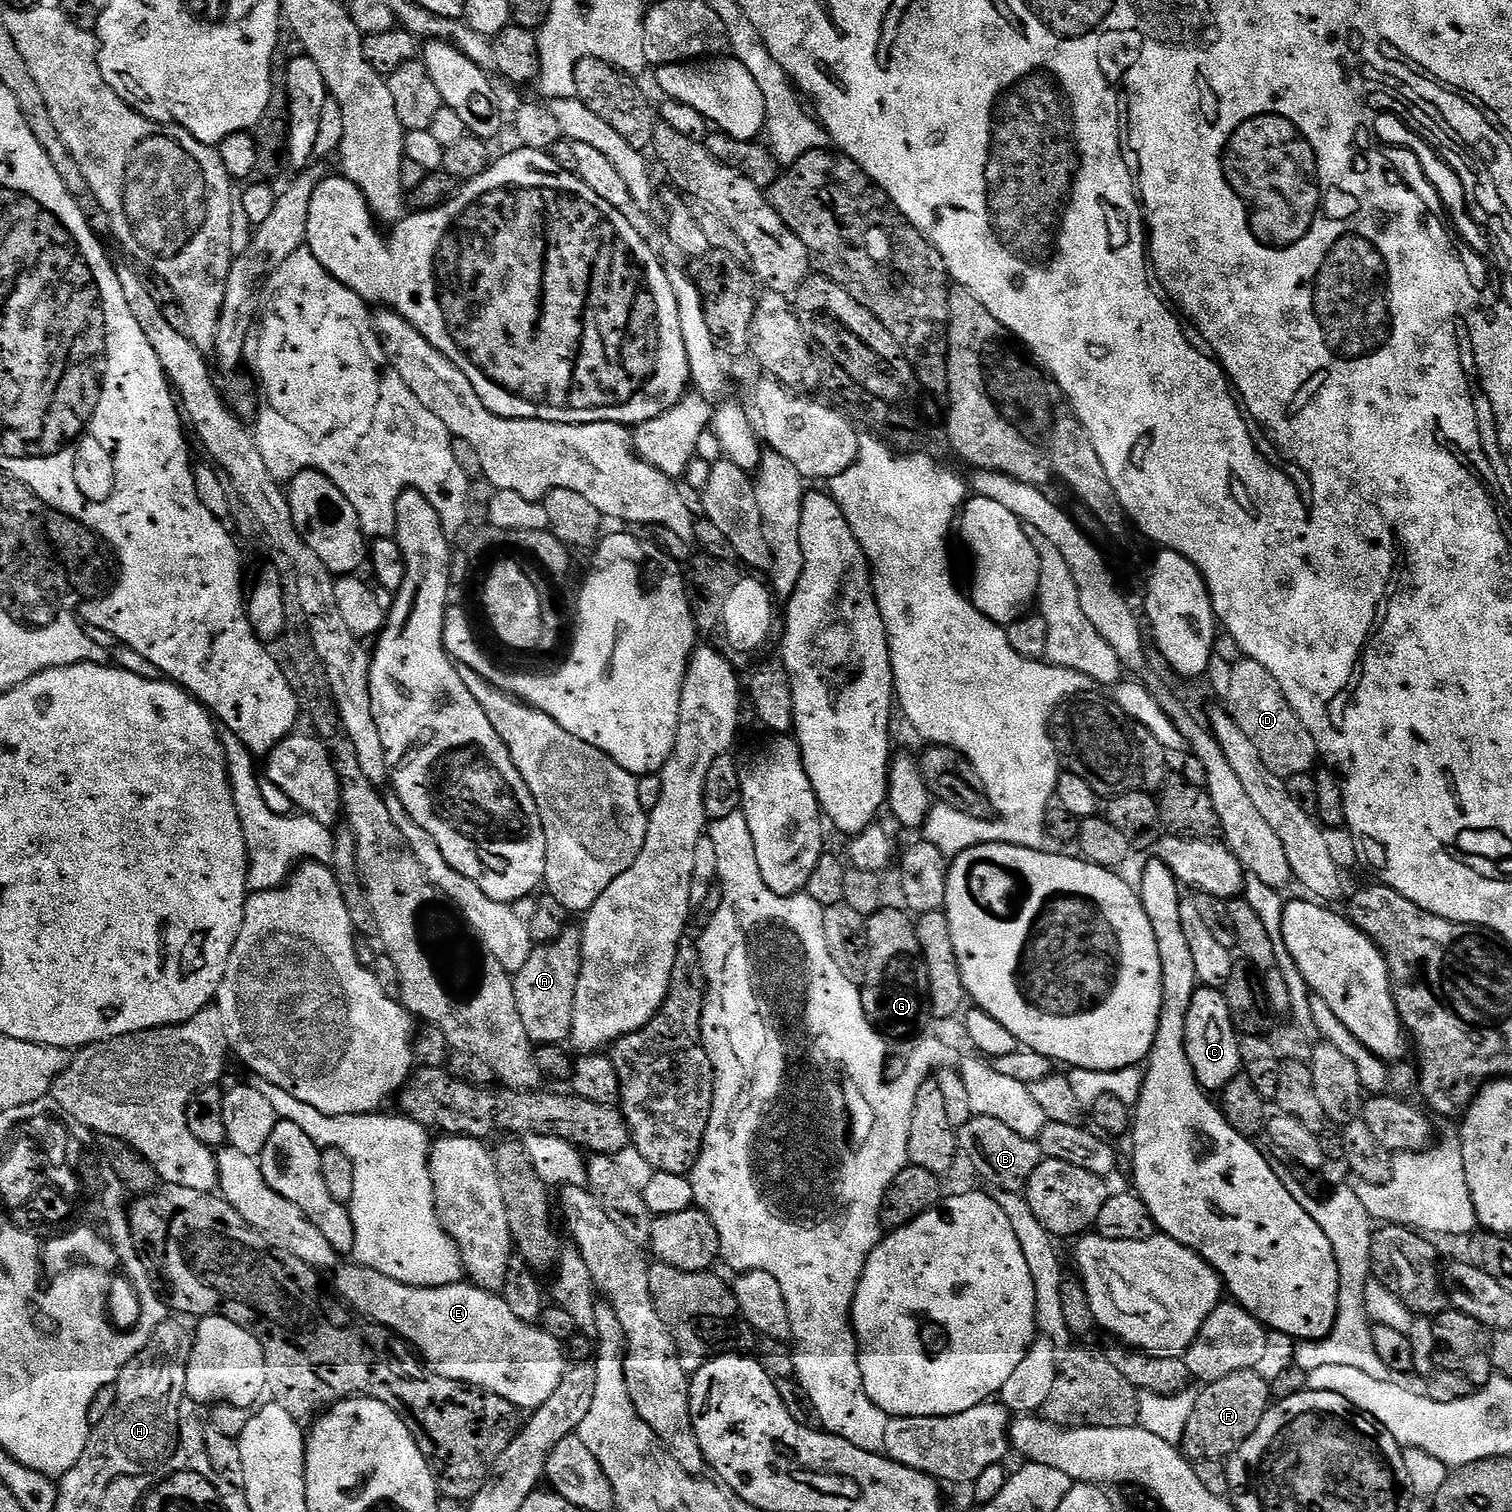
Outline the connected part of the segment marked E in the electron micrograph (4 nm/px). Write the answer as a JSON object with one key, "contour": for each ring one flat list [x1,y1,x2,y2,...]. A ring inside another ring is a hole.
{"contour":[[441,1135,439,1139,437,1144,435,1141,431,1145,428,1154,436,1213,446,1234,458,1246,467,1279,472,1279,480,1288,475,1288,469,1282,441,1288,406,1286,394,1278,386,1278,386,1274,378,1274,378,1270,372,1270,364,1264,349,1262,341,1263,335,1269,335,1295,353,1309,356,1315,365,1316,373,1324,392,1329,446,1378,460,1380,463,1384,473,1384,475,1388,484,1388,506,1398,521,1410,538,1409,558,1387,566,1369,566,1352,561,1341,555,1340,549,1332,523,1324,518,1318,514,1318,514,1313,510,1306,506,1306,503,1295,491,1296,488,1293,499,1293,503,1289,506,1270,514,1255,510,1222,506,1222,506,1202,502,1202,502,1186,498,1182,496,1157,487,1148,489,1145,485,1141,476,1140,473,1136]]}

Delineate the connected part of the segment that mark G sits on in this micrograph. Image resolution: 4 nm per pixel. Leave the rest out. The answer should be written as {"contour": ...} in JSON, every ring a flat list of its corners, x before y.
{"contour":[[922,952,897,953,890,956,880,968,879,977,864,996,864,1013,873,1028,885,1038,891,1036,912,1036,924,1028,924,1023,929,1023,930,1009,928,1007,928,967,922,958]]}

